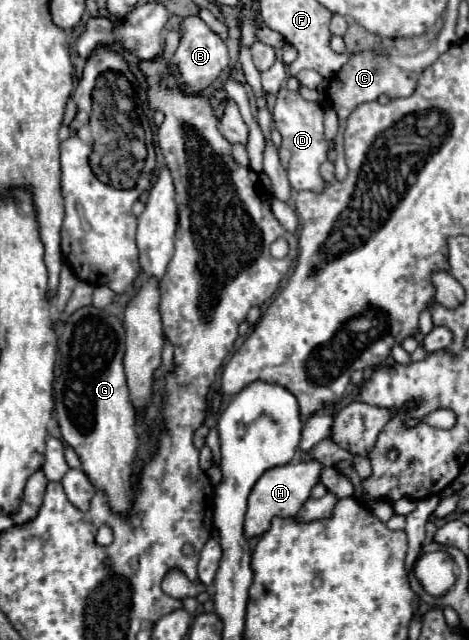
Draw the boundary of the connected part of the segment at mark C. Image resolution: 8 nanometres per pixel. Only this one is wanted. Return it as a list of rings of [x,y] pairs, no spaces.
[[[362,52],[362,54],[354,54],[350,58],[348,64],[344,64],[340,68],[340,72],[336,72],[336,76],[330,80],[330,86],[326,90],[328,98],[332,100],[334,110],[338,112],[340,118],[340,132],[336,138],[336,152],[338,152],[338,160],[336,160],[336,178],[346,178],[348,174],[348,166],[344,160],[344,144],[342,144],[342,134],[344,134],[344,126],[348,116],[354,112],[356,106],[360,106],[362,102],[372,102],[376,100],[380,94],[386,94],[390,98],[402,98],[402,96],[410,96],[416,88],[418,82],[418,74],[416,72],[408,72],[402,70],[394,64],[390,64],[384,56],[374,56],[372,52]]]

